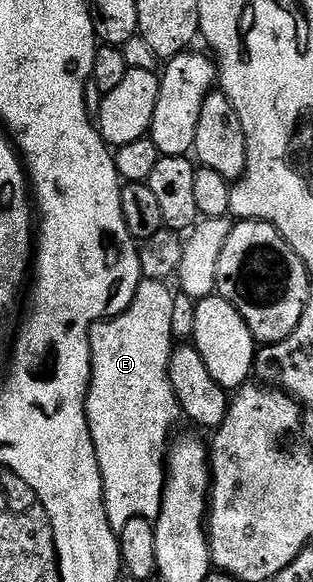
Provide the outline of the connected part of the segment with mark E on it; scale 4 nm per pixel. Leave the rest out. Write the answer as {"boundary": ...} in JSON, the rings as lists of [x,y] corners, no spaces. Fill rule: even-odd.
{"boundary":[[[143,279],[141,285],[136,289],[136,297],[128,310],[120,313],[114,319],[104,319],[101,323],[95,323],[94,328],[90,330],[90,364],[92,365],[92,373],[90,374],[90,388],[86,394],[86,416],[88,417],[88,425],[90,426],[96,457],[100,465],[104,509],[108,513],[110,528],[115,533],[120,529],[124,529],[124,525],[128,525],[128,521],[132,521],[132,517],[144,517],[151,521],[157,519],[162,508],[162,494],[166,488],[166,453],[168,444],[175,434],[174,426],[177,425],[178,419],[180,420],[176,393],[172,389],[172,381],[168,377],[168,361],[170,360],[170,354],[174,352],[176,340],[174,340],[174,295],[166,287],[169,286],[163,280]]]}

